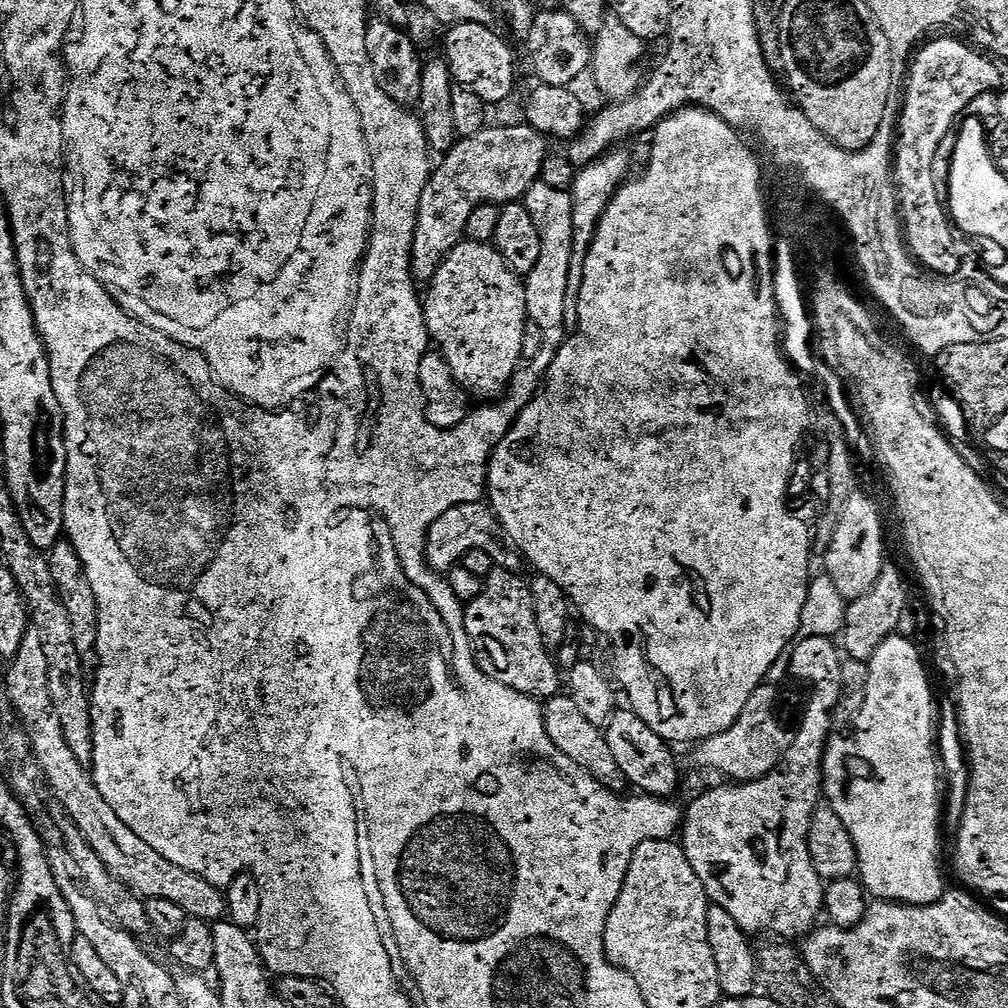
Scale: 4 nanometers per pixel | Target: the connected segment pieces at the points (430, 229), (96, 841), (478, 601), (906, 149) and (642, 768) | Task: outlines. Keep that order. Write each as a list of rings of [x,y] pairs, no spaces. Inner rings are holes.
[[[526,122],[512,124],[509,128],[486,126],[478,134],[457,139],[456,145],[443,153],[444,160],[435,165],[426,190],[422,190],[422,202],[418,208],[418,222],[414,246],[412,247],[412,274],[420,282],[431,282],[439,270],[440,263],[465,239],[466,222],[479,204],[499,204],[501,206],[523,201],[524,196],[545,174],[544,163],[548,160],[549,137]]]
[[[29,630],[26,638],[22,640],[18,654],[11,657],[12,669],[8,672],[9,676],[6,682],[10,687],[10,698],[15,704],[14,708],[17,708],[23,720],[21,721],[22,727],[28,733],[28,741],[32,746],[32,754],[39,771],[47,785],[50,784],[56,791],[57,796],[64,803],[65,810],[72,815],[71,823],[79,829],[88,844],[102,858],[108,871],[125,889],[131,890],[145,901],[166,899],[174,902],[176,906],[185,911],[188,918],[194,920],[219,922],[225,919],[228,914],[228,902],[221,888],[206,882],[206,878],[202,878],[190,870],[182,870],[182,866],[174,866],[174,862],[170,862],[170,858],[162,858],[162,854],[158,854],[158,850],[154,850],[154,846],[142,842],[142,838],[138,838],[138,834],[134,834],[134,830],[130,830],[130,826],[126,826],[126,822],[122,822],[121,818],[118,818],[118,814],[114,814],[108,797],[98,790],[98,786],[92,781],[91,771],[86,767],[82,757],[70,746],[66,734],[62,730],[62,718],[58,718],[58,706],[54,706],[54,697],[50,694],[50,666],[43,660],[43,656],[44,649],[40,647],[39,635],[35,631]]]
[[[503,566],[496,567],[485,579],[482,594],[466,605],[464,625],[474,645],[476,665],[487,676],[502,682],[502,686],[510,686],[510,690],[518,690],[544,702],[561,695],[562,672],[560,676],[548,653],[549,645],[542,638],[532,585],[518,573]]]
[[[936,40],[933,44],[927,44],[925,43],[915,53],[906,77],[908,93],[904,96],[904,113],[900,112],[898,116],[898,135],[895,137],[894,183],[898,189],[898,211],[902,217],[902,232],[906,237],[906,244],[911,255],[929,273],[940,278],[952,278],[961,271],[962,263],[960,264],[960,256],[956,253],[956,240],[952,237],[954,225],[946,211],[941,189],[940,192],[936,189],[938,174],[932,168],[934,158],[938,154],[938,142],[942,142],[942,138],[946,138],[946,130],[954,127],[952,119],[955,116],[963,117],[968,104],[976,96],[991,93],[994,90],[991,88],[999,89],[1001,87],[1000,72],[991,64],[993,61],[987,55],[977,51],[975,47],[967,48],[966,45],[959,44],[956,40]]]
[[[628,706],[621,707],[608,719],[603,733],[606,742],[610,742],[614,759],[618,761],[618,770],[622,770],[633,789],[646,796],[675,797],[676,787],[680,784],[680,768],[676,765],[675,754],[672,753],[673,745],[654,734],[654,730],[650,730],[650,726],[642,722],[637,712],[633,712]]]

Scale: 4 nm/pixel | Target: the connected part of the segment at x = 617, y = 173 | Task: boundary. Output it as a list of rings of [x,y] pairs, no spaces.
[[[616,148],[601,156],[588,166],[581,167],[577,176],[570,185],[570,193],[573,200],[574,238],[573,256],[569,272],[568,290],[566,292],[566,319],[565,330],[567,335],[577,332],[581,318],[578,313],[578,301],[581,298],[582,279],[588,275],[589,248],[596,237],[597,226],[604,217],[610,201],[619,192],[620,187],[625,183],[630,168],[630,156],[628,153]]]

